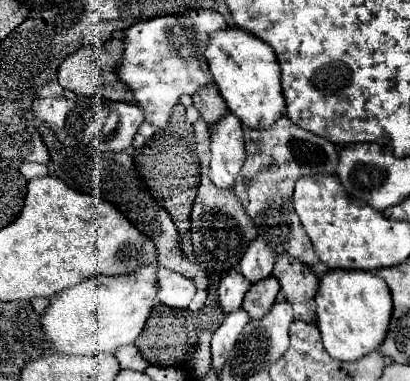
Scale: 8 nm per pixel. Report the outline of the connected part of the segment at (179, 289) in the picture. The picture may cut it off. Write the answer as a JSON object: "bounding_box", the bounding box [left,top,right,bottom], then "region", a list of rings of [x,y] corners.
{"bounding_box":[157,267,197,309],"region":[[[165,267],[157,269],[157,283],[159,283],[159,291],[157,291],[159,301],[175,309],[187,309],[187,305],[191,303],[197,291],[193,281]]]}

